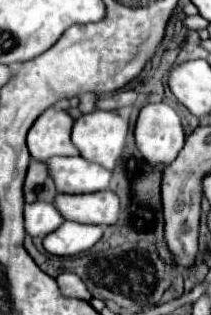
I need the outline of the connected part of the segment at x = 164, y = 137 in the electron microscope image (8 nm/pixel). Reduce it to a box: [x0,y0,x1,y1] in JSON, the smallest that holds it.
[135,102,185,164]

